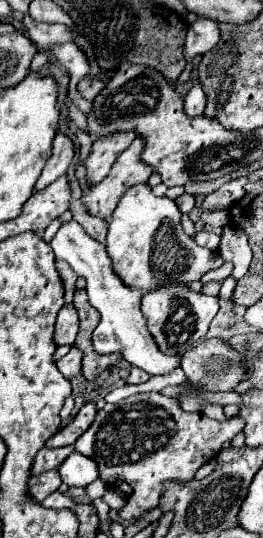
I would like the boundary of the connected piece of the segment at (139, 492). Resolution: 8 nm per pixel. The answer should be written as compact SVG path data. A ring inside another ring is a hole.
M146 392L98 410L92 426L76 440L74 450L98 464L102 482L126 494L126 506L118 516L124 522L132 522L158 506L166 480L182 484L192 480L196 470L216 458L222 444L232 440L242 428L244 420L240 416L216 422L202 412L190 414L180 410L174 398L160 392Z

